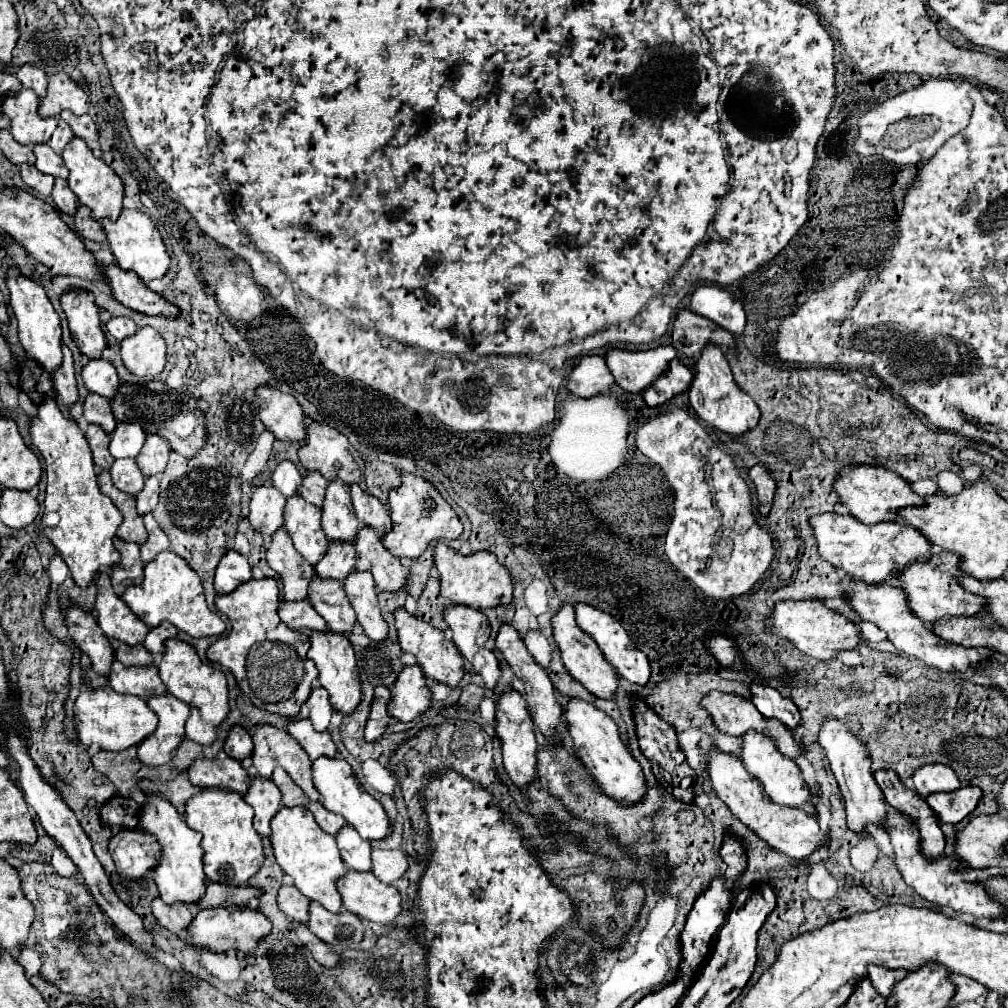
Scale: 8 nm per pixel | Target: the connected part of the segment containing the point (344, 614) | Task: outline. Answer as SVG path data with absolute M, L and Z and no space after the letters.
M315 576L309 586L309 602L327 620L331 632L349 634L357 626L355 610L351 608L341 582Z

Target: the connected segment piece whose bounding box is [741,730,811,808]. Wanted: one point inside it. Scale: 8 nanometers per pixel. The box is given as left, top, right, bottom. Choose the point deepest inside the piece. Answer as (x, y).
(782, 779)

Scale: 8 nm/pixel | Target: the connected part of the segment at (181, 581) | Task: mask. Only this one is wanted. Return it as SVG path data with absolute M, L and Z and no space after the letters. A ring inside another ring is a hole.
M161 552L161 556L157 556L153 562L149 562L145 566L143 584L127 588L123 594L123 600L137 614L137 618L149 626L157 626L163 620L167 620L161 626L151 628L151 632L145 638L145 648L155 656L161 656L165 652L165 640L175 638L179 630L187 632L193 638L223 636L223 632L225 632L225 622L219 618L219 614L211 612L207 608L201 578L175 552ZM173 626L177 626L179 630Z

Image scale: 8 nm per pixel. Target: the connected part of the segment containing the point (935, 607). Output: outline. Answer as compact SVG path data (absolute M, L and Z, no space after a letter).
M941 552L935 554L929 562L915 562L905 572L899 574L899 578L905 582L905 592L909 598L911 610L923 618L929 624L935 624L941 618L959 618L959 616L977 616L985 612L985 598L977 594L969 594L959 584L959 568L961 558L953 552Z

